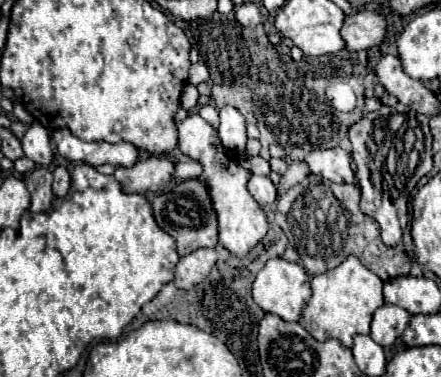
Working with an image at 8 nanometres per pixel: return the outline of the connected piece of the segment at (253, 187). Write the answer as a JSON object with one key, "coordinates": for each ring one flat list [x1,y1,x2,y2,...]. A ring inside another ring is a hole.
{"coordinates":[[253,175,249,179,249,193,255,197,255,201,261,207,271,207,277,199,277,191,275,191,273,181,263,175]]}

